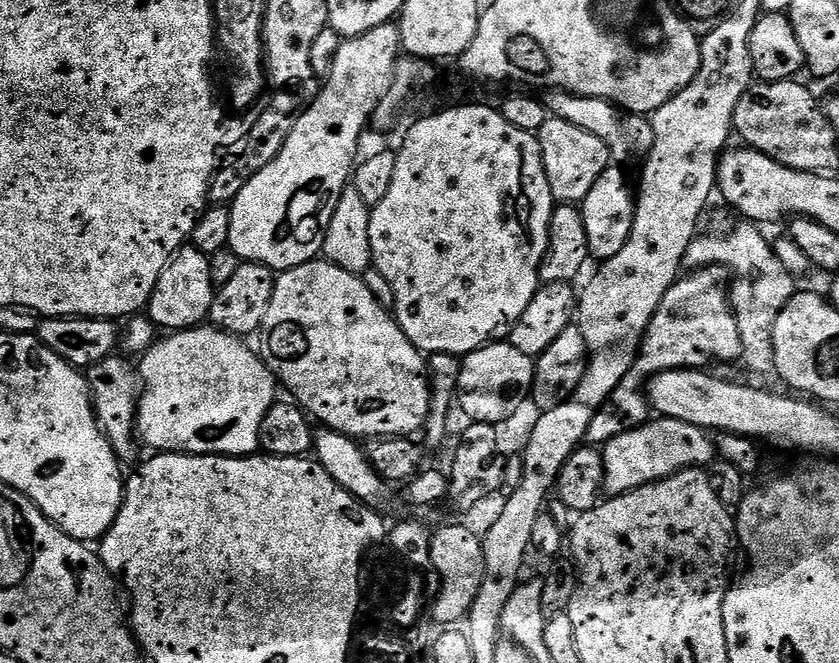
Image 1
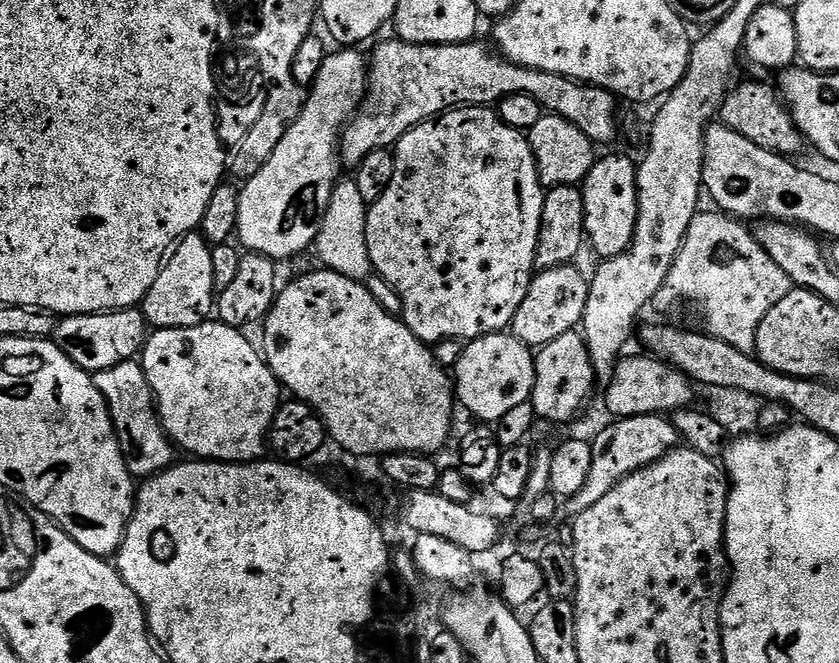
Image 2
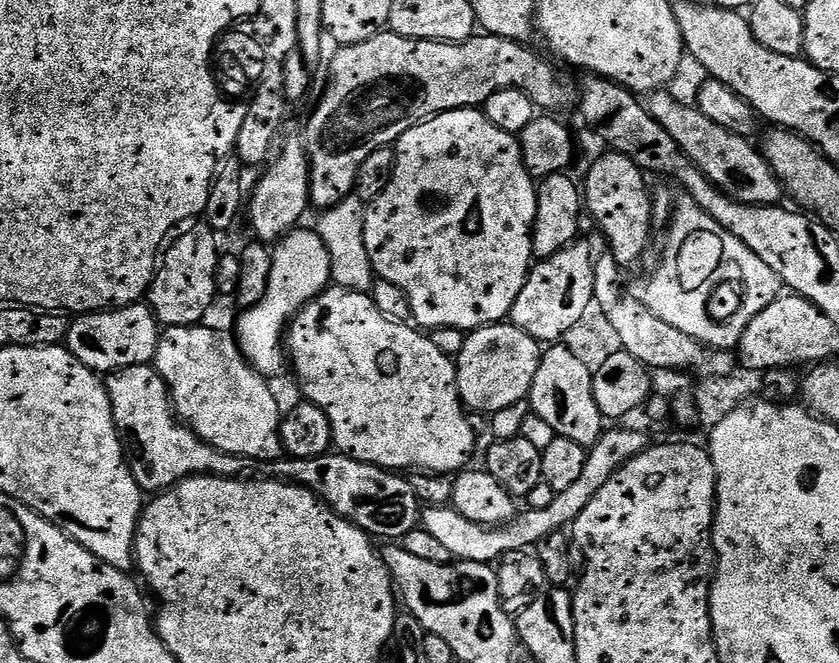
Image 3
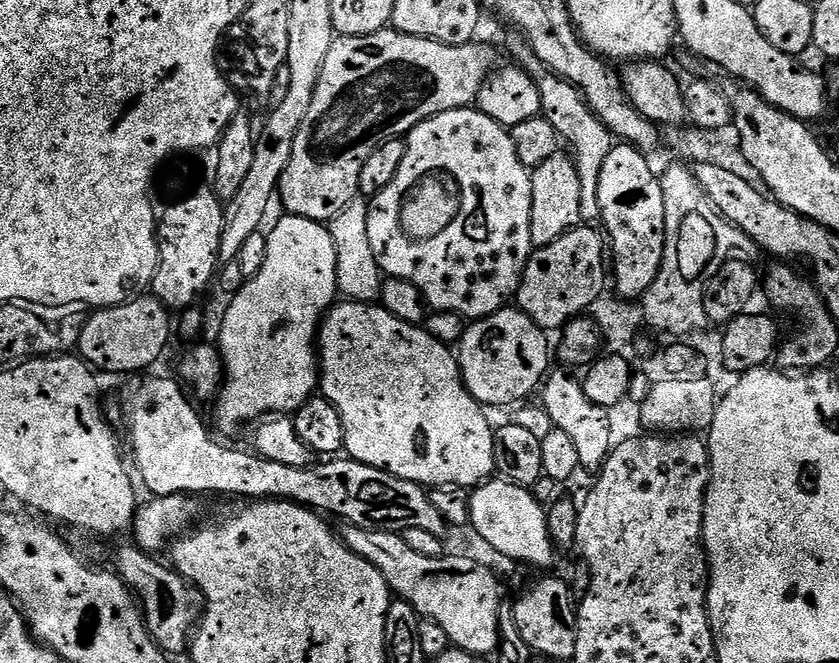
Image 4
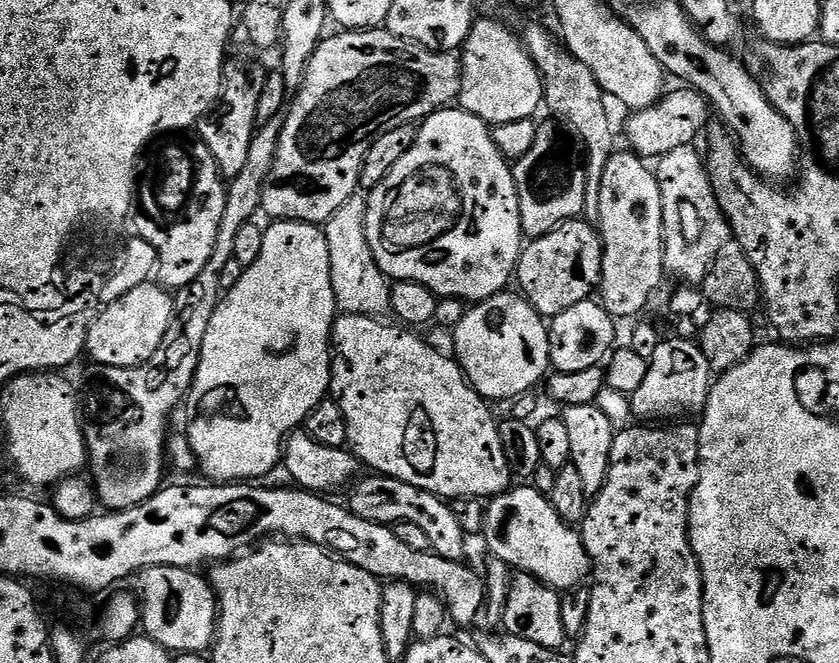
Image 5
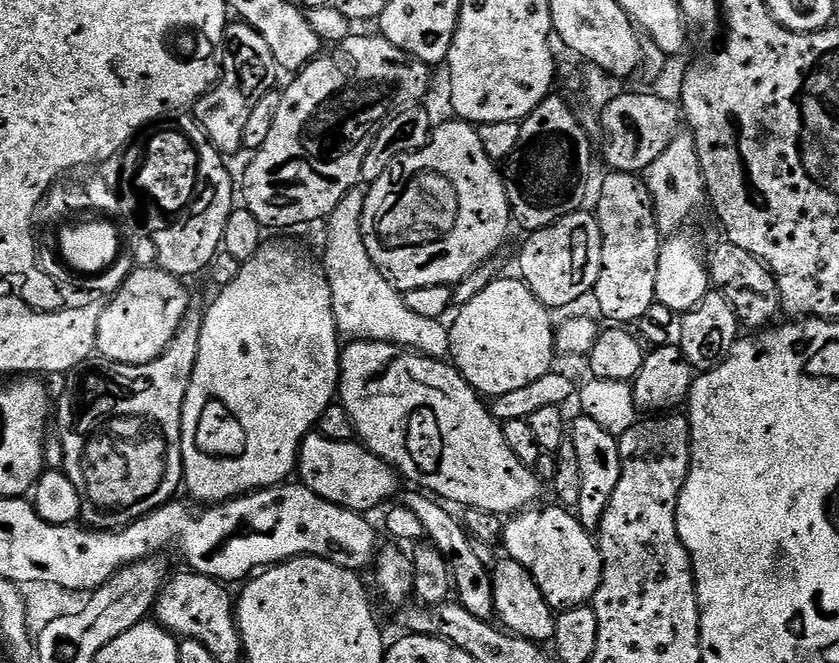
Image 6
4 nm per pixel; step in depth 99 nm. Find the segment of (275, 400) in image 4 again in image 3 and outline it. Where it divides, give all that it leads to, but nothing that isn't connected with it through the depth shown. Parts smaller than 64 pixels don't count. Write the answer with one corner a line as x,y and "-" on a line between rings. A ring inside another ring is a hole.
305,226
288,233
272,248
270,282
262,302
241,311
234,335
245,360
265,378
280,376
286,368
286,329
310,301
321,296
332,280
330,254
322,242
319,231

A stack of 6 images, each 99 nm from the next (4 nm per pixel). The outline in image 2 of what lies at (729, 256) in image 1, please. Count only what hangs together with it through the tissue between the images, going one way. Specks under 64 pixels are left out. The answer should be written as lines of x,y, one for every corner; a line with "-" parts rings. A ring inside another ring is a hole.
697,211
690,222
686,238
674,258
674,266
662,290
658,290
655,307
672,308
679,300
693,300
700,304
707,335
730,342
739,352
755,353
762,318
774,310
794,285
789,275
766,254
749,227
719,211
704,211

